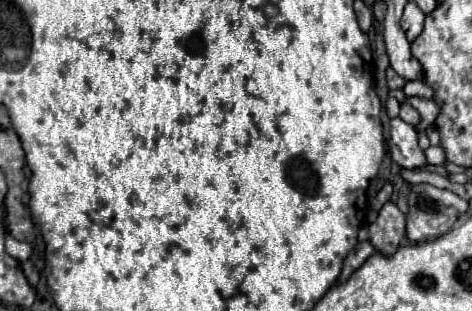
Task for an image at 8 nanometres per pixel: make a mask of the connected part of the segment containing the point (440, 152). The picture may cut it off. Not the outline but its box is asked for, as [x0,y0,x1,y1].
[427,146,447,166]

